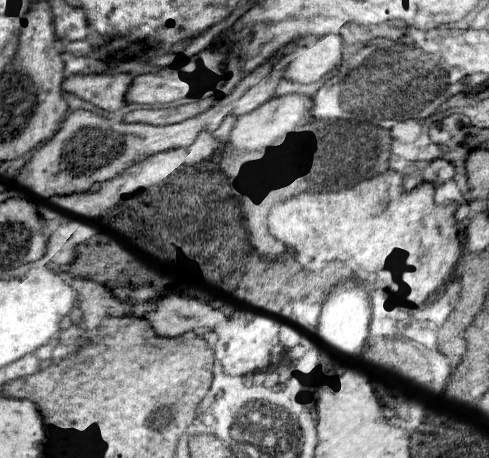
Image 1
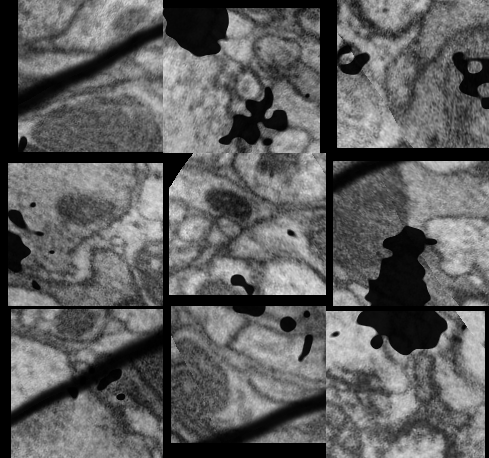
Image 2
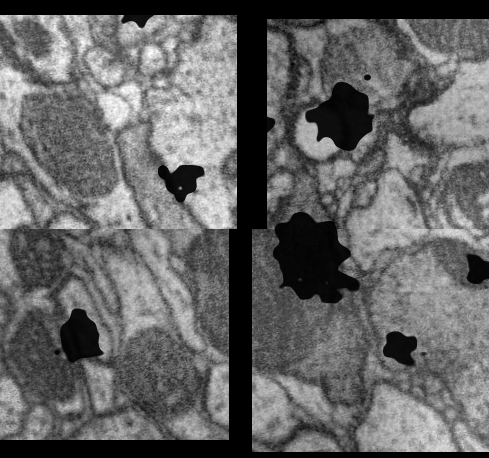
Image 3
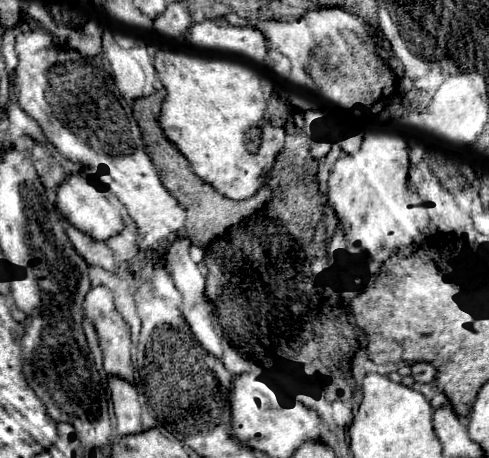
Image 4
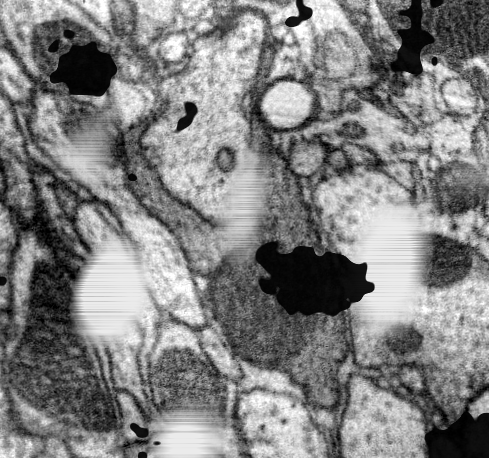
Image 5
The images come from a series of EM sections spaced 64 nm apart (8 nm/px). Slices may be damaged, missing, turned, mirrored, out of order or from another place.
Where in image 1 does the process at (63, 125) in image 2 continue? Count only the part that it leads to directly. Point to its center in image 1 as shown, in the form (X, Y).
(403, 78)

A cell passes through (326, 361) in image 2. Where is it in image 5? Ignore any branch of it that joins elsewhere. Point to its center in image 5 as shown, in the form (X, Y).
(368, 210)

